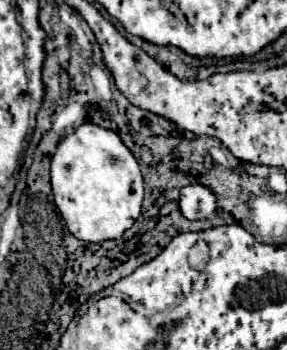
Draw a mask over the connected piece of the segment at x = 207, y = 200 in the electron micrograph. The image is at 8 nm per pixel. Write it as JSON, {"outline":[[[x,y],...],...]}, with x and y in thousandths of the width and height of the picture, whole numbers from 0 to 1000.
{"outline":[[[655,529],[627,557],[627,603],[648,626],[718,626],[753,603],[753,563],[711,529]]]}

